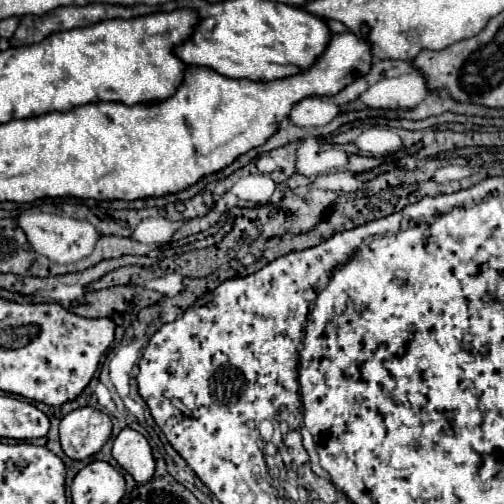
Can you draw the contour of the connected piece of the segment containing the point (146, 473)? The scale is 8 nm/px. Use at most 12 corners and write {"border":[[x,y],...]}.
{"border":[[124,429],[112,455],[138,483],[154,473],[148,441]]}

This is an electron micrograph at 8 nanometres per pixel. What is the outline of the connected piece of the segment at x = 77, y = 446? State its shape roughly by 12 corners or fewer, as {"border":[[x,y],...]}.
{"border":[[76,409],[60,423],[70,459],[94,455],[110,435],[110,417]]}

